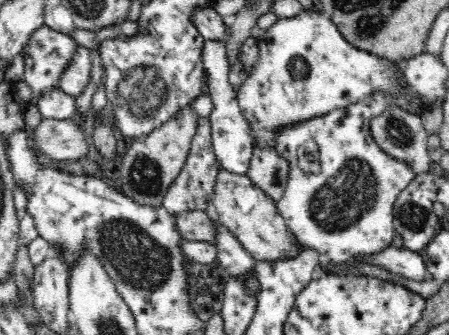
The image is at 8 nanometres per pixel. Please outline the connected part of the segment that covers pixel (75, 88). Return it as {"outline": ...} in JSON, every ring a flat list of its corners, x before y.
{"outline":[[76,45,72,51,72,59,62,71,58,79,57,87,64,93,71,95,73,98,80,95,90,79,90,55,88,48,82,45]]}

